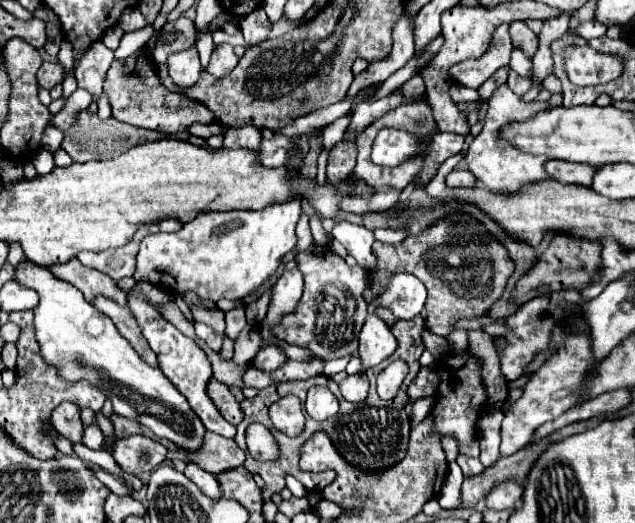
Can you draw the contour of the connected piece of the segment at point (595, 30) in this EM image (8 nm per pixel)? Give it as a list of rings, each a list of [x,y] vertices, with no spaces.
[[[587,21],[587,23],[579,23],[579,27],[577,27],[577,35],[579,37],[583,37],[583,39],[595,39],[595,37],[601,37],[601,35],[605,35],[605,31],[607,31],[607,27],[601,27],[601,23],[597,25],[597,23],[593,23],[593,21]]]

